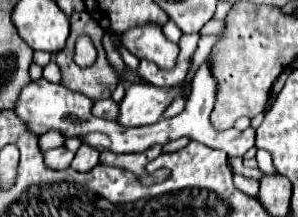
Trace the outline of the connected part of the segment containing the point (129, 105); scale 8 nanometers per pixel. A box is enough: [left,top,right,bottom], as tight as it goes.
[117,83,183,127]

